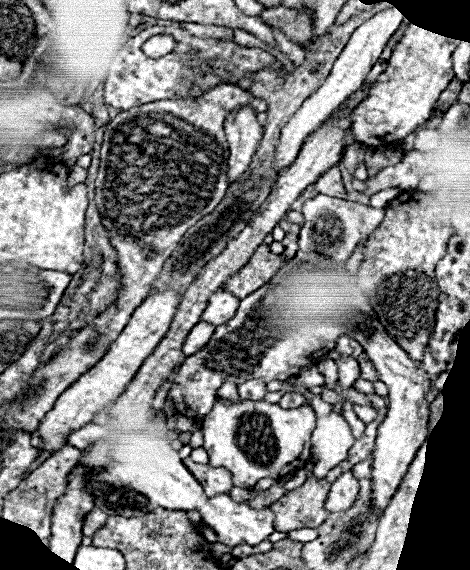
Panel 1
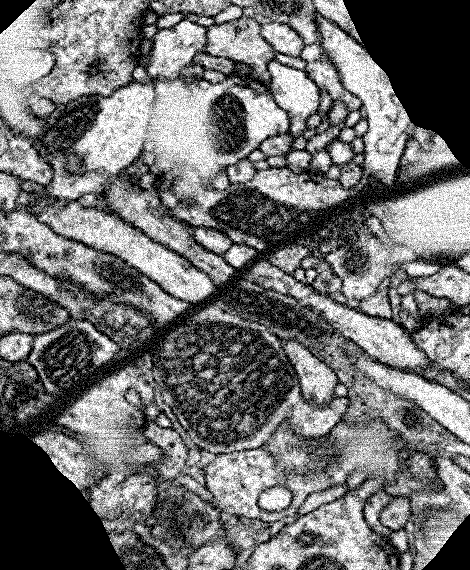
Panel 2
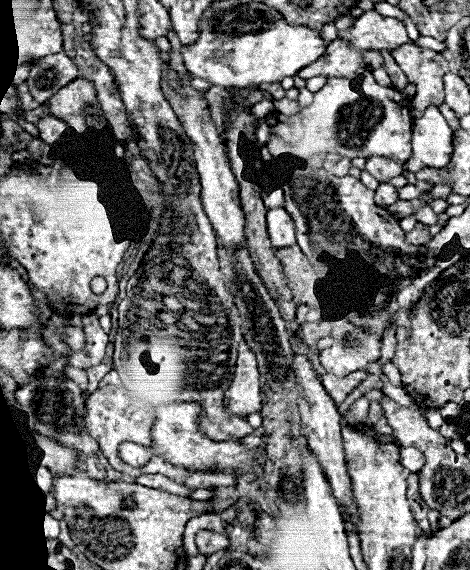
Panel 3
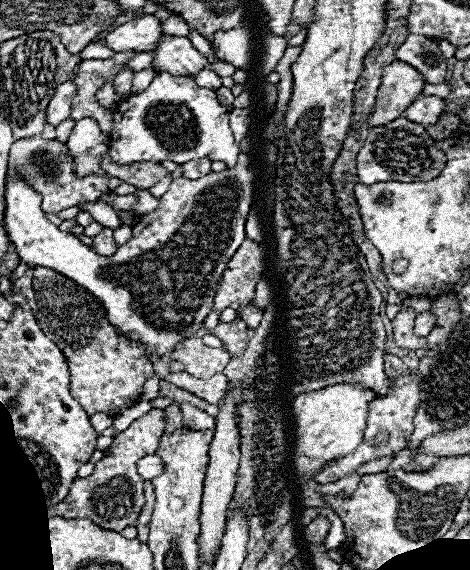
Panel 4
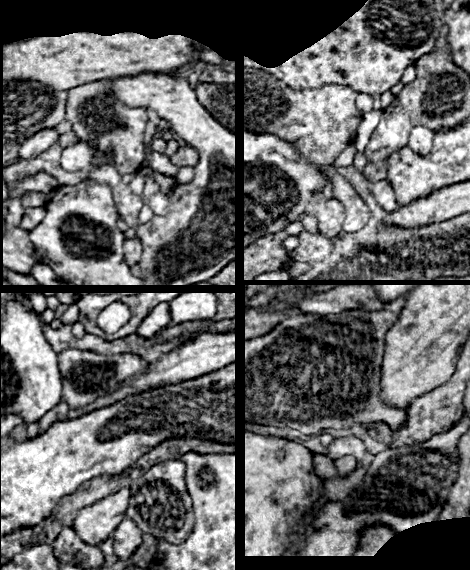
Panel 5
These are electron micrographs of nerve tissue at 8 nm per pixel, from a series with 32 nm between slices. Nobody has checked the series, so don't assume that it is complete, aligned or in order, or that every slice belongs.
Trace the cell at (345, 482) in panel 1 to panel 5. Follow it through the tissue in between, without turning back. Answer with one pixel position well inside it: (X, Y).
(42, 140)

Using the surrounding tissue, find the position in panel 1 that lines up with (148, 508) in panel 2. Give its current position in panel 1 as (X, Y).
(39, 86)

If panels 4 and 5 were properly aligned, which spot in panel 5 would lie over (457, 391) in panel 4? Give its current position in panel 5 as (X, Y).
(416, 484)

